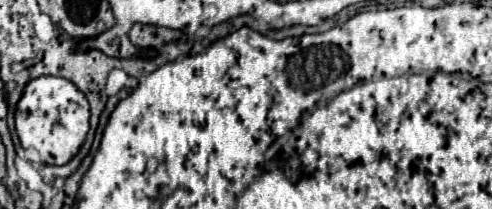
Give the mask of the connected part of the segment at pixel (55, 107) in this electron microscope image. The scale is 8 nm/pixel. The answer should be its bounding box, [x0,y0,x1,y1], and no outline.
[16,75,90,165]

